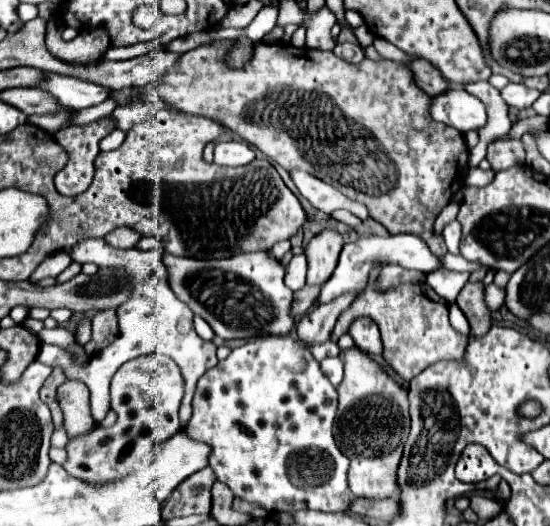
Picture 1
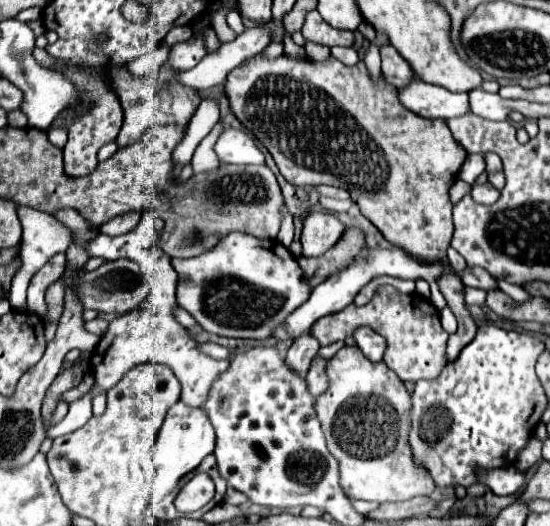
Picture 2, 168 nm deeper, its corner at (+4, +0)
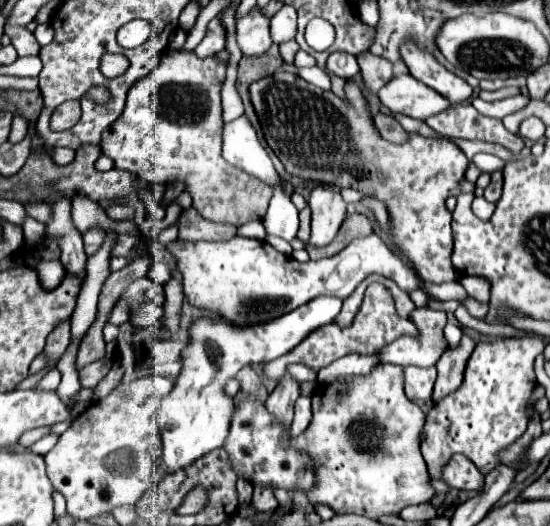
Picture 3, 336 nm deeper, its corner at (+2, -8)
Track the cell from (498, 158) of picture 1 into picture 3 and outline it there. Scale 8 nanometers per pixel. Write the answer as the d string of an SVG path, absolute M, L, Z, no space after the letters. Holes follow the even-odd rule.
M496 170L496 172L492 174L492 180L490 180L488 188L484 190L484 198L486 198L488 202L498 202L500 196L502 196L502 172Z

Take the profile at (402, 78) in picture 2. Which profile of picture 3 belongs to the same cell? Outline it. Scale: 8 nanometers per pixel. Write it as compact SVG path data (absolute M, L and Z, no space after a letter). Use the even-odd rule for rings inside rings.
M370 52L358 54L356 60L358 60L360 72L362 72L364 86L372 92L378 92L384 84L388 84L388 80L394 78L394 70L392 70L390 60L382 60L380 56L374 56Z

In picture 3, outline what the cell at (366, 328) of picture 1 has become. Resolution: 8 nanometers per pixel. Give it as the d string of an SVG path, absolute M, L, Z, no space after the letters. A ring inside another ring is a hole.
M416 308L410 314L412 322L420 328L420 338L402 336L392 344L376 352L382 364L398 366L434 366L444 352L444 334L446 312L436 312L430 308Z

